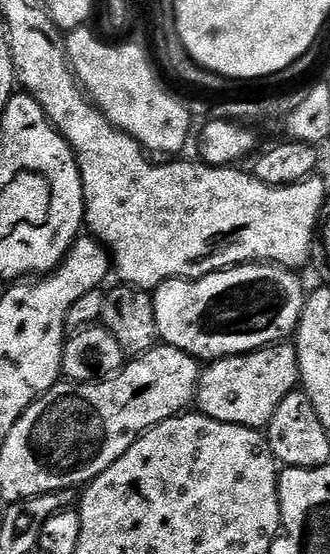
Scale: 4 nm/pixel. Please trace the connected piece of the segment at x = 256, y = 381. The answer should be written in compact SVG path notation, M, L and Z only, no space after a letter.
M283 342L272 344L268 348L257 348L254 352L245 352L243 356L225 356L222 360L215 360L210 368L201 373L198 378L196 393L196 408L203 416L212 418L216 422L235 424L245 428L265 429L272 414L276 414L276 406L288 398L288 394L299 387L298 350L293 343Z

